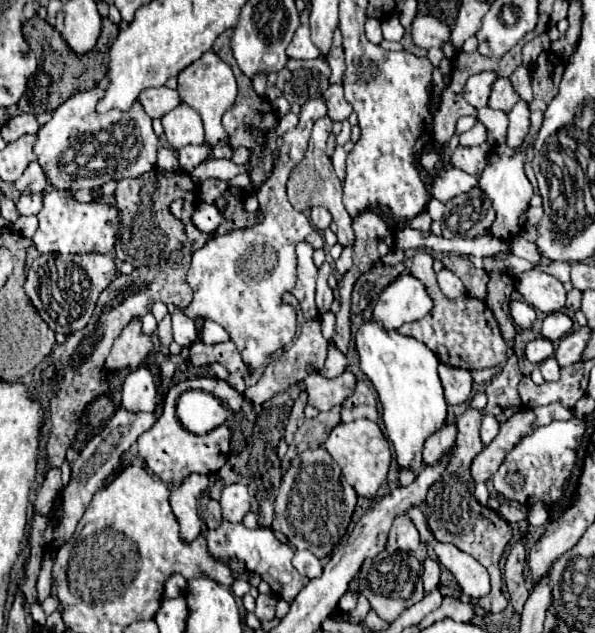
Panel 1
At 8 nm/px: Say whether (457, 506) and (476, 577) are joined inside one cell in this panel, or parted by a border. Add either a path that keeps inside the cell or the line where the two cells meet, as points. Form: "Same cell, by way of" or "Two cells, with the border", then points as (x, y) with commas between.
Two cells, with the border (438, 541), (455, 545), (457, 549), (471, 555), (473, 559), (481, 563), (489, 572), (491, 592), (486, 597), (475, 601)

